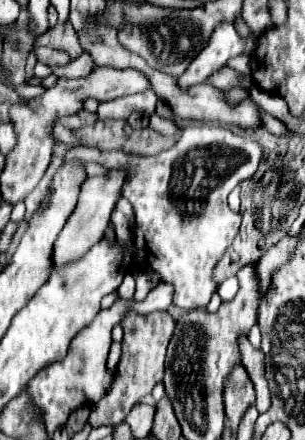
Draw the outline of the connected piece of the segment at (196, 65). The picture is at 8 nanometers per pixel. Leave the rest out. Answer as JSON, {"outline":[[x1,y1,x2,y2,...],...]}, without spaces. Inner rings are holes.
{"outline":[[221,21,213,29,207,45,201,49,201,55,197,55,197,59,193,59,193,63,189,65,189,71,181,75,181,87,203,83,213,71,221,69,227,59,237,57,243,51,251,53,253,41,243,41,229,21]]}

